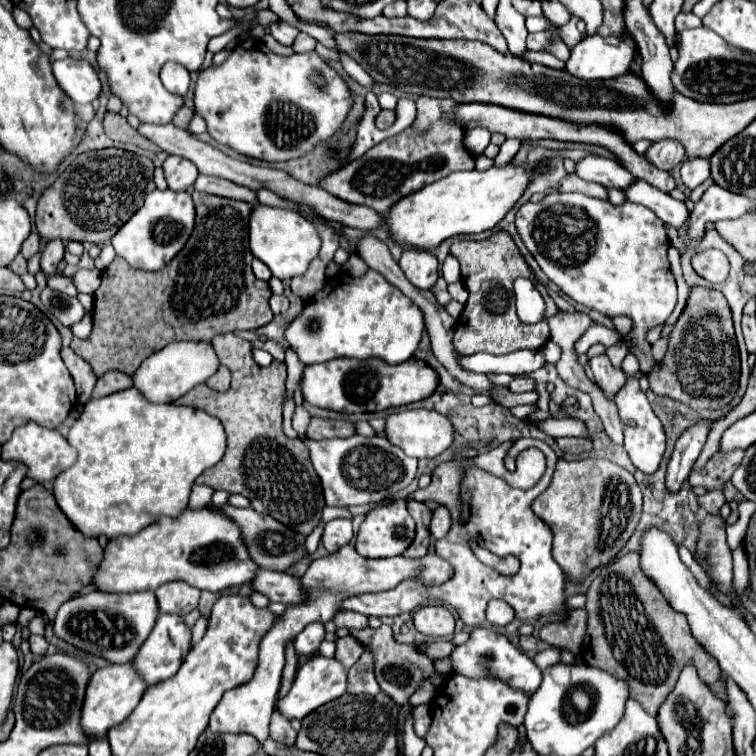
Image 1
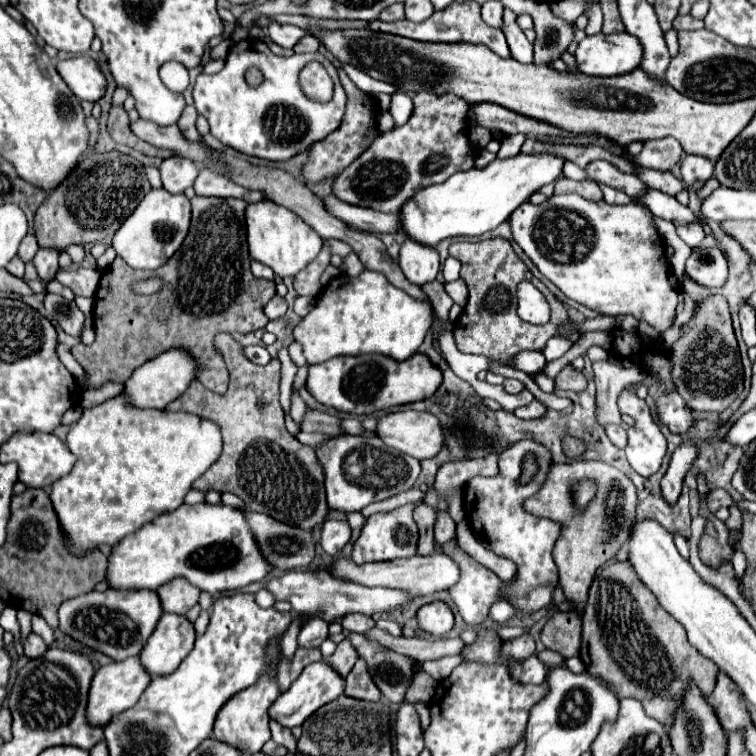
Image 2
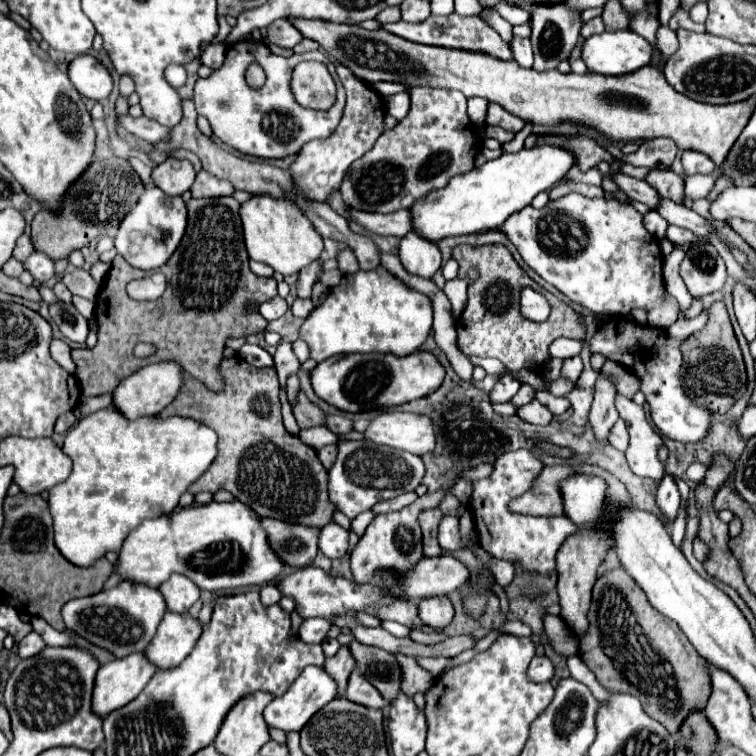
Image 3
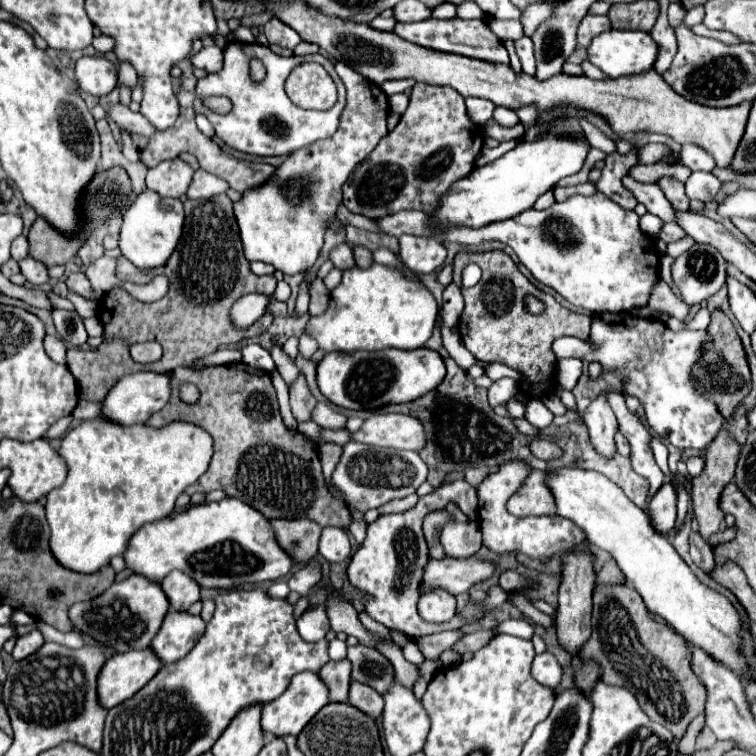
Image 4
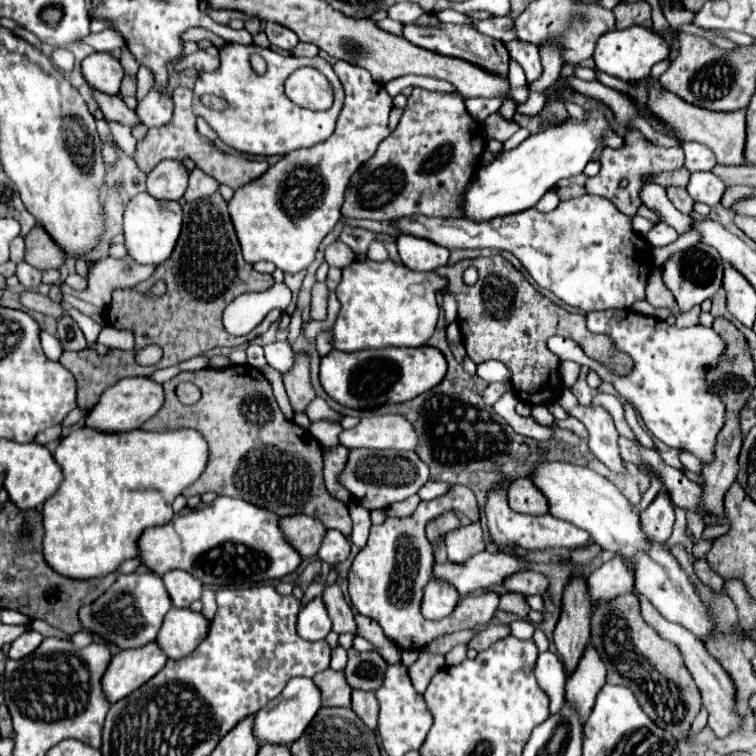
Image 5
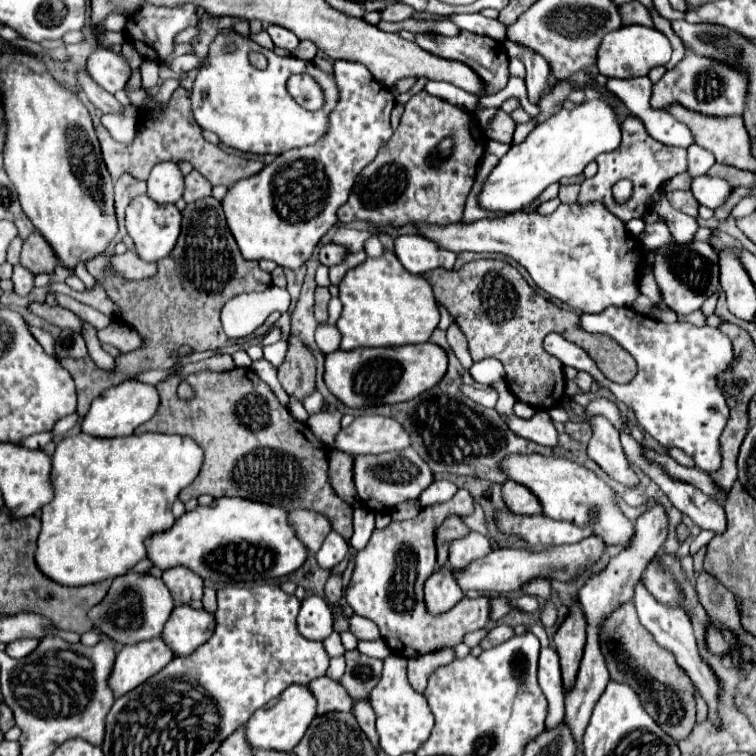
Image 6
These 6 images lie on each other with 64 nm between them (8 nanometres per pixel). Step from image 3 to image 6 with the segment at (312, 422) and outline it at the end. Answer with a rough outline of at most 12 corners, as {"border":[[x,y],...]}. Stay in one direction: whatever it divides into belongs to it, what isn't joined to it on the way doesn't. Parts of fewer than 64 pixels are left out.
{"border":[[288,336],[278,380],[304,400],[314,390],[316,358],[300,338]]}

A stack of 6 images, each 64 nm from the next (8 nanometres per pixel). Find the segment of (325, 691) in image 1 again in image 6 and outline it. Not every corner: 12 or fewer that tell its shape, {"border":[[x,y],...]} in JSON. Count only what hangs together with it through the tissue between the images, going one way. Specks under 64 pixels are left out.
{"border":[[292,684],[246,724],[252,750],[292,752],[316,716]]}

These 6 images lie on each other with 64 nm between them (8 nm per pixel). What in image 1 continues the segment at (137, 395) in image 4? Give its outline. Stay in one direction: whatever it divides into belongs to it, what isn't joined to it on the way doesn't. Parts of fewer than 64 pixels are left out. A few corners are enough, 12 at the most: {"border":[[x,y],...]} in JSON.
{"border":[[172,342],[132,374],[148,402],[174,402],[216,372],[212,344]]}

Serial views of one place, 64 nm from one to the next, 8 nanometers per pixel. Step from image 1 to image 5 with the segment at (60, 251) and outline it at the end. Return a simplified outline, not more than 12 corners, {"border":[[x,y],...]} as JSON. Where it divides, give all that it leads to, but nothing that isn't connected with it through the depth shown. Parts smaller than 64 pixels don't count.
{"border":[[20,262],[16,276],[24,290],[40,286],[42,272]]}

